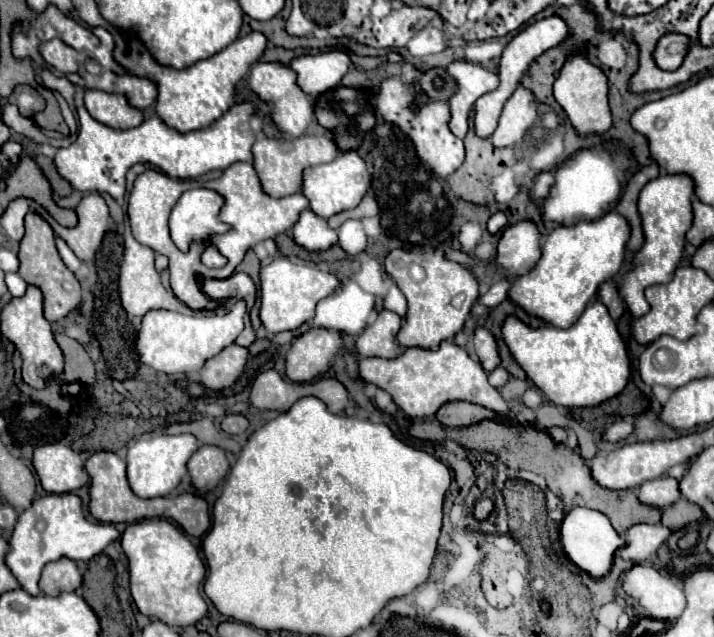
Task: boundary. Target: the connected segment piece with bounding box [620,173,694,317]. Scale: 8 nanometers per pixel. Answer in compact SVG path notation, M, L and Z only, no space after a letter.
M662 173L650 183L646 183L644 189L640 191L638 211L642 217L646 241L634 259L638 273L626 273L624 283L620 287L620 295L624 297L634 317L640 317L650 309L650 305L644 299L644 289L654 283L668 283L672 279L674 269L678 267L678 261L686 245L686 231L692 225L692 197L694 197L694 181L690 175L684 173L678 175Z

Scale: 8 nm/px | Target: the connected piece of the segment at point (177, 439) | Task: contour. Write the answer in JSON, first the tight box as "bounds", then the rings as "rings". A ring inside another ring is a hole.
{"bounds":[126,430,198,499],"rings":[[[163,430],[145,433],[130,441],[126,451],[126,473],[132,491],[144,499],[170,495],[186,475],[186,463],[196,449],[198,439],[194,435],[168,435]]]}

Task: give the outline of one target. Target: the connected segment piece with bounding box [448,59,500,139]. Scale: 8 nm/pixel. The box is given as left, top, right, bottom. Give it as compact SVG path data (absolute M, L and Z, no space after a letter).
M466 59L450 63L448 73L458 83L458 91L450 99L450 111L452 111L450 129L456 137L462 139L468 131L468 115L470 115L476 99L482 97L484 93L494 91L498 87L500 79L494 71L488 71L482 65L470 63Z

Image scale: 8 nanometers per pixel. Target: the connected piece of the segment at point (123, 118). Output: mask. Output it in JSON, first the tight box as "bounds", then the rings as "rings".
{"bounds":[84,89,144,129],"rings":[[[86,89],[84,103],[86,103],[88,113],[96,121],[100,121],[108,127],[128,129],[128,127],[138,127],[144,121],[144,113],[140,109],[132,107],[130,101],[126,99],[126,95],[120,95],[120,93]]]}

